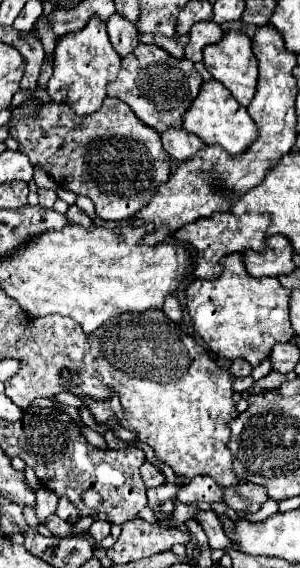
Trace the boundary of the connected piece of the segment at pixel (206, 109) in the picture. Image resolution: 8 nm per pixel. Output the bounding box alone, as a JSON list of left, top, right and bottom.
[182,80,258,156]

